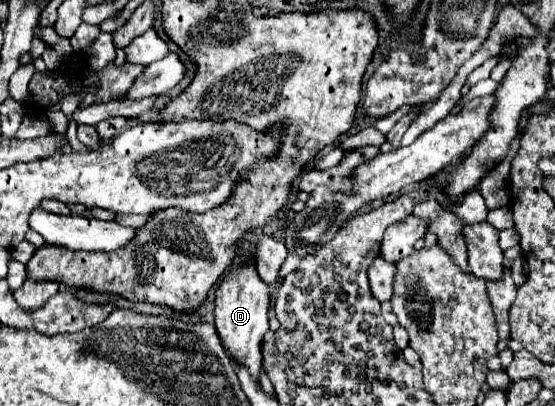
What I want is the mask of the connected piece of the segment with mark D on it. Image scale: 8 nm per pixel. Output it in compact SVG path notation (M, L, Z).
M253 263L241 265L227 273L215 291L215 329L223 341L223 347L243 363L257 379L261 371L261 339L269 331L269 287L257 275Z

